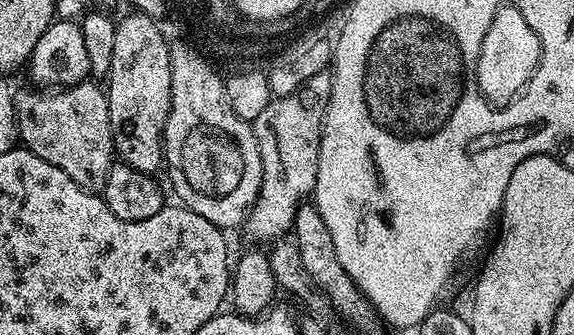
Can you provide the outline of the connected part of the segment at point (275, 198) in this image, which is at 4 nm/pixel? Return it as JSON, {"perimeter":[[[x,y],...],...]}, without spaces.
{"perimeter":[[[331,74],[315,75],[294,93],[273,98],[266,109],[262,109],[262,113],[251,120],[258,153],[261,154],[261,187],[242,227],[248,230],[250,238],[260,243],[268,245],[289,234],[296,222],[296,211],[306,197],[316,190],[320,134],[331,88]]]}

